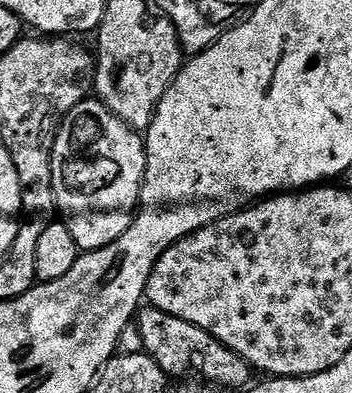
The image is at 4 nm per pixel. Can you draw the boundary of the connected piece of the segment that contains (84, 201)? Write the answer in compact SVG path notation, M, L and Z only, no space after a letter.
M89 97L72 110L71 118L85 119L96 126L97 135L93 137L92 144L80 151L77 159L68 159L64 164L59 164L54 177L56 190L56 205L61 216L67 217L66 222L70 229L70 237L74 237L81 252L97 251L106 245L116 243L126 229L130 229L132 216L140 202L140 186L144 184L144 174L148 164L148 148L146 139L139 131L126 125L121 119L103 103Z

